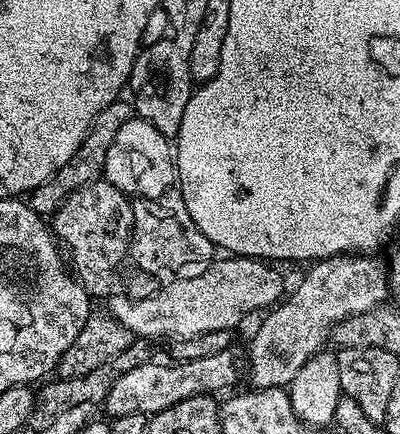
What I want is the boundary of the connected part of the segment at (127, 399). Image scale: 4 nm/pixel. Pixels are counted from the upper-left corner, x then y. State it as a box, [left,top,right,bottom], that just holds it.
[105,349,239,418]

